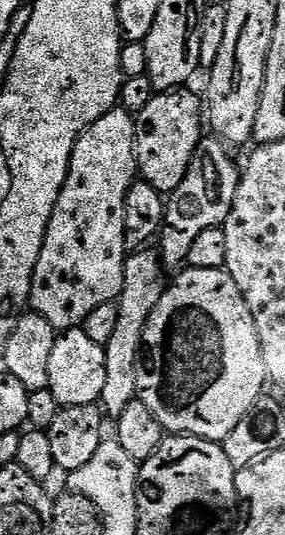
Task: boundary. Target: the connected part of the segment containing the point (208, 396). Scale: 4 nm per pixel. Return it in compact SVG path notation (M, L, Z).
M187 267L180 270L176 275L179 276L176 277L175 284L172 287L170 284L164 290L161 301L157 301L157 309L153 309L153 313L145 325L143 350L139 357L139 368L137 369L137 397L145 405L149 405L149 409L153 409L153 417L157 417L157 421L161 421L164 432L192 435L198 439L208 439L210 443L222 444L223 439L229 437L229 433L233 433L233 429L237 429L239 422L254 409L255 404L264 394L263 386L268 386L269 383L265 357L261 353L261 341L257 337L257 325L253 321L253 313L241 293L241 289L237 289L237 281L233 281L233 277L226 269Z

